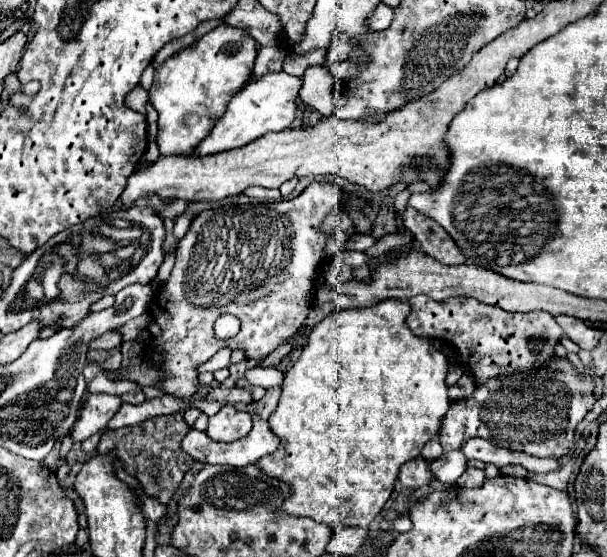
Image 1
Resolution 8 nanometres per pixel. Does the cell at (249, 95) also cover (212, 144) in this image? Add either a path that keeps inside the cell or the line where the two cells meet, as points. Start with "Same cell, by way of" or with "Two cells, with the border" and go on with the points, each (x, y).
Same cell, by way of (226, 138)

